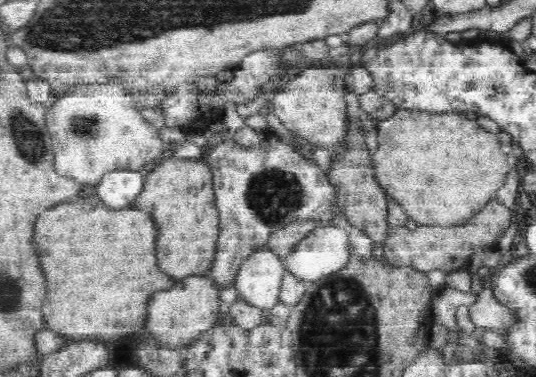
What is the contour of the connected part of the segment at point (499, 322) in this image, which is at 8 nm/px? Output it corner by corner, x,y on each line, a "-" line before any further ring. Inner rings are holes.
488,285
477,294
475,302
468,307
468,310
476,326
494,330
505,337
516,328
516,324
520,323
517,310
497,300

